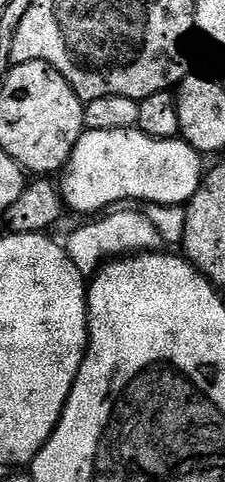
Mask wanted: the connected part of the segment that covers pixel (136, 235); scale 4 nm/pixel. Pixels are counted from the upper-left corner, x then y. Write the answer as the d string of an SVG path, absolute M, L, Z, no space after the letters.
M121 207L116 211L106 212L100 219L90 220L93 221L90 225L79 226L66 241L63 241L65 254L87 279L92 278L106 259L121 259L126 255L148 253L162 248L161 233L157 230L156 223L133 209L136 208Z

